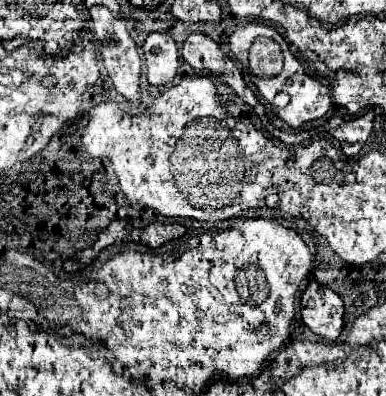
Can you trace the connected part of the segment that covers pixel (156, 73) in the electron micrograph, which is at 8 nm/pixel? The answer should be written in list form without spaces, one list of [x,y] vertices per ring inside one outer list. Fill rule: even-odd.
[[[151,32],[145,40],[147,80],[151,86],[163,86],[175,80],[179,74],[179,50],[169,34]]]

